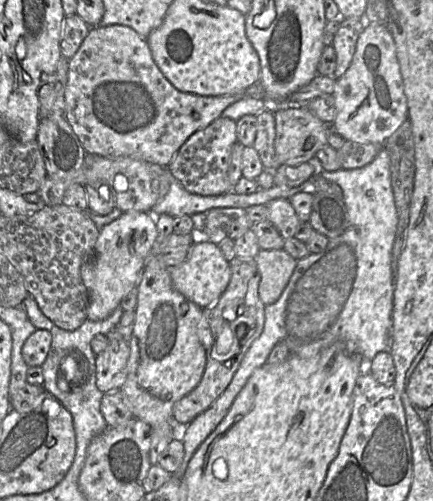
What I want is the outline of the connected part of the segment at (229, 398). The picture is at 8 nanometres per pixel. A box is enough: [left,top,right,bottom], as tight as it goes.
[178,147,398,468]

